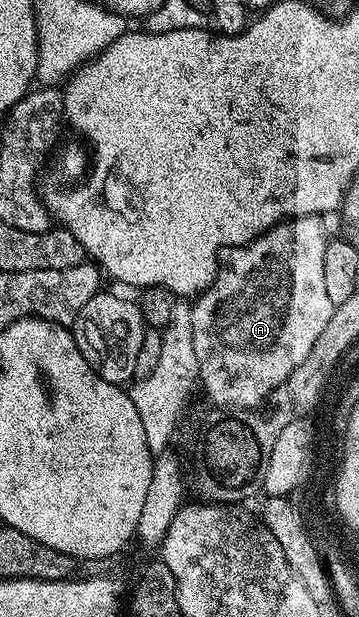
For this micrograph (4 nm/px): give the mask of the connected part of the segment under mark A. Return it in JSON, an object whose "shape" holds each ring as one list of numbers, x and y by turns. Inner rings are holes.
{"shape":[[299,215,297,219,286,219,282,223,276,223,268,231,262,232,256,239,242,244,240,247,227,248,219,256,216,264,216,275,212,278,212,283,207,289,195,296,192,308,192,328,194,329,194,357,198,361,199,386,204,386,204,391,208,394,208,399,212,403,217,403,220,409,256,409,260,402,267,400,277,387,284,384,286,377,302,365,314,347,314,341,318,341,318,333,326,329,326,321,330,321,334,305,330,301,330,296,326,294,326,285,322,282,322,253,326,251,330,235,324,232,325,220,319,215]]}

